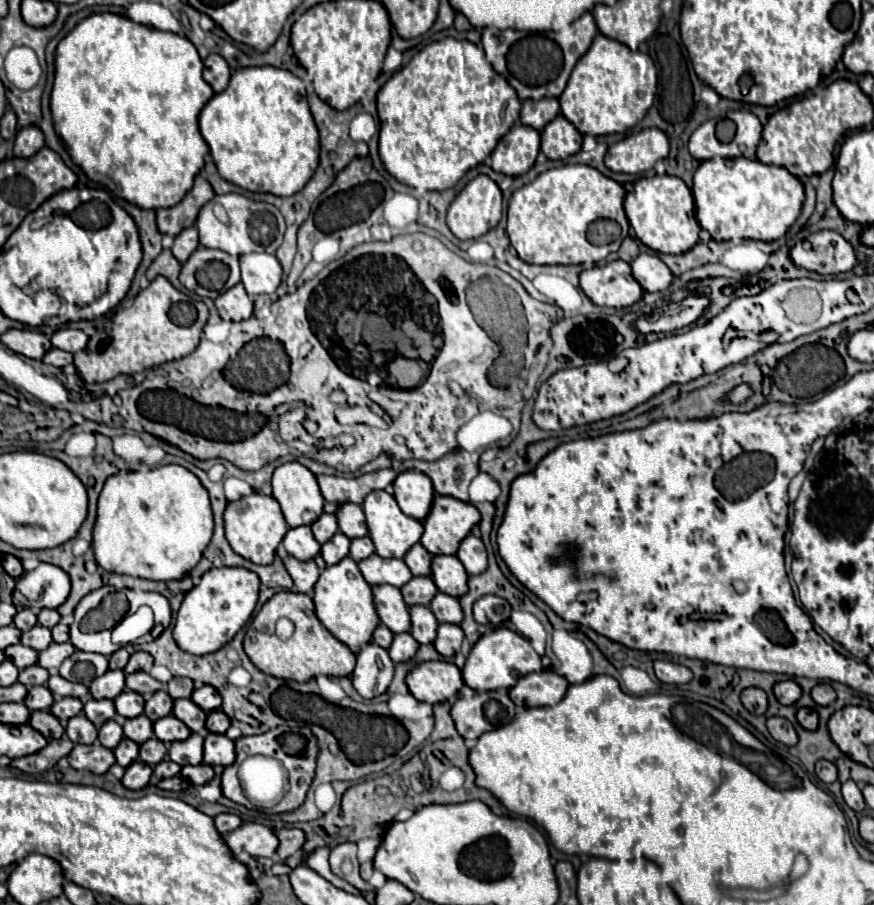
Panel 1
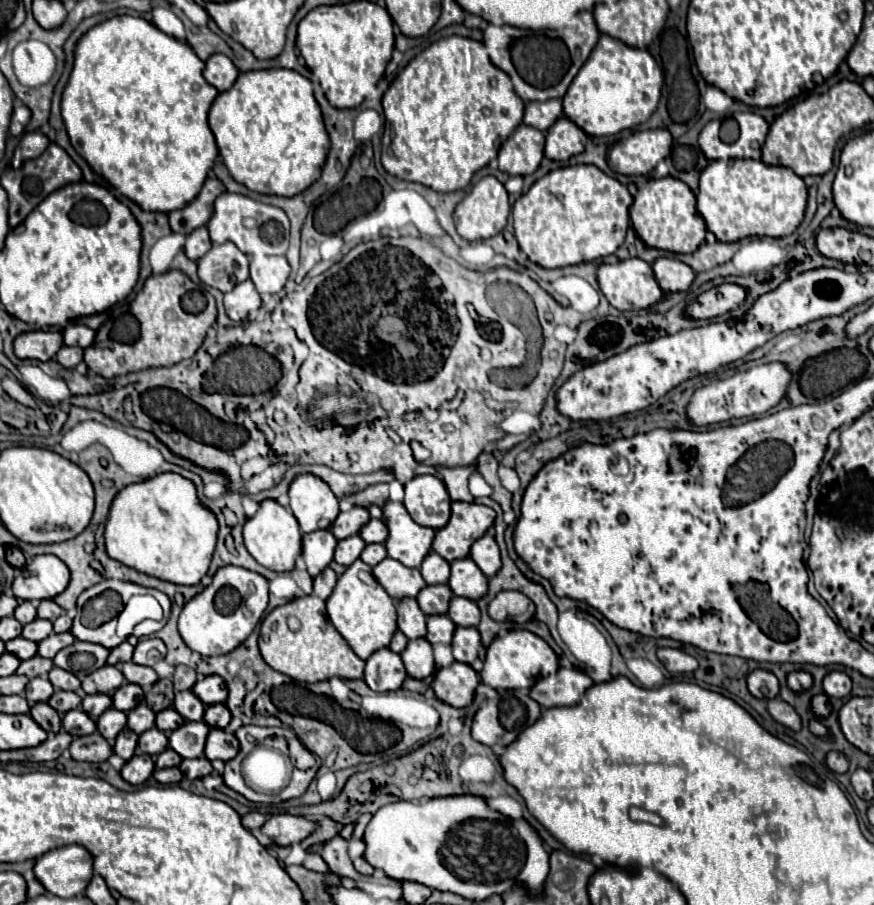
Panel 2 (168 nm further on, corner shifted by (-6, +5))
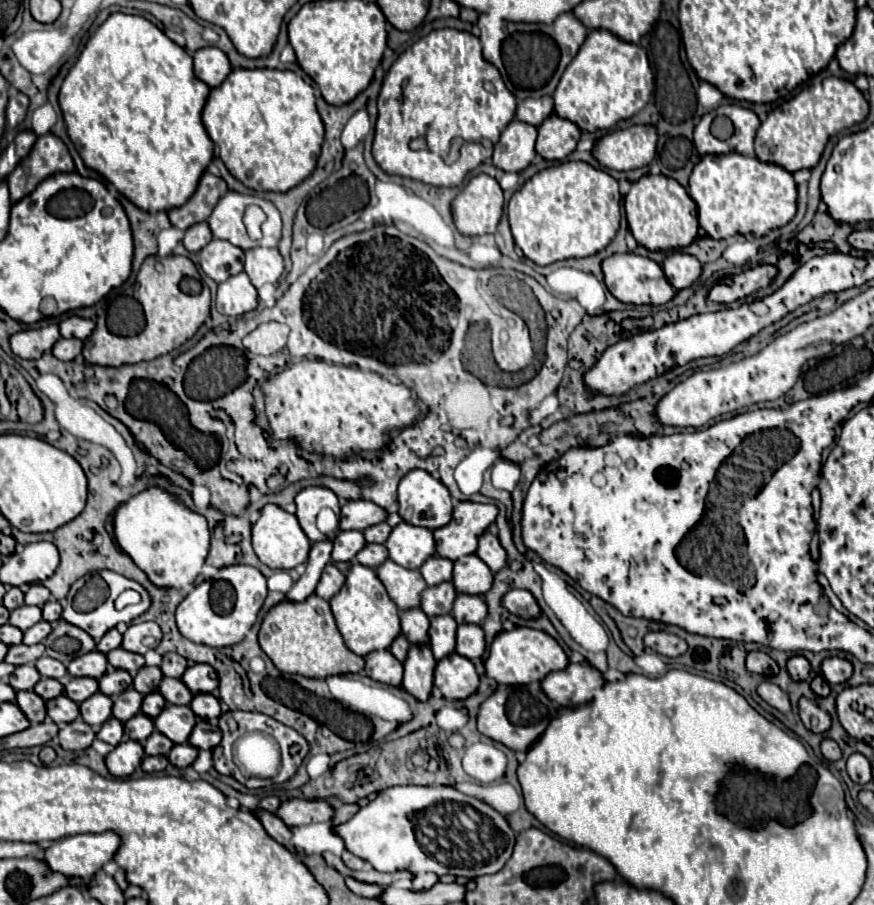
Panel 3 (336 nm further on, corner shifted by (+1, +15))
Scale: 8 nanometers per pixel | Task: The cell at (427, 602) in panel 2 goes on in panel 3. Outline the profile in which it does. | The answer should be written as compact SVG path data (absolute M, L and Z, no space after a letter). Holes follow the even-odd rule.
M441 583L435 587L427 587L421 595L421 609L427 617L447 615L453 609L453 601L457 597L457 591L451 583Z

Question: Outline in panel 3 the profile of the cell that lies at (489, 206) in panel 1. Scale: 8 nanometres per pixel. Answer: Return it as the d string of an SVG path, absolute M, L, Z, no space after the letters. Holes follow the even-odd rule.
M475 175L453 201L453 221L461 235L495 233L503 215L503 191L489 175Z

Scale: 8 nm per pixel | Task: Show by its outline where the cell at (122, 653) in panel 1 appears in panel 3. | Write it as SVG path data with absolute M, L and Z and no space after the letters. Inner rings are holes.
M109 629L105 633L105 637L97 643L97 651L101 653L109 653L111 649L117 649L121 645L121 633L117 629Z

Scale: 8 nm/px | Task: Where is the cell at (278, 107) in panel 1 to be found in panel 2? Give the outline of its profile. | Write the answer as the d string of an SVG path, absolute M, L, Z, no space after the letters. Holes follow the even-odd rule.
M292 69L240 73L236 83L214 99L208 123L230 175L264 195L292 197L310 187L320 177L330 149L312 83Z

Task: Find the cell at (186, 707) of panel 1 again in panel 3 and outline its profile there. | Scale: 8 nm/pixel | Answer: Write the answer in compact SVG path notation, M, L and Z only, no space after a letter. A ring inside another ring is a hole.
M163 677L157 691L165 697L167 703L175 703L175 705L189 705L189 701L193 699L191 691L187 689L187 685L181 679Z

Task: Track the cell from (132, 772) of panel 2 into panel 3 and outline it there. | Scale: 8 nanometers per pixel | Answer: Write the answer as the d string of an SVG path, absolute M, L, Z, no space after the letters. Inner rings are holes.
M121 741L107 757L105 757L105 763L107 763L107 769L113 777L127 777L131 775L141 759L145 757L145 751L143 751L143 745L139 741Z

